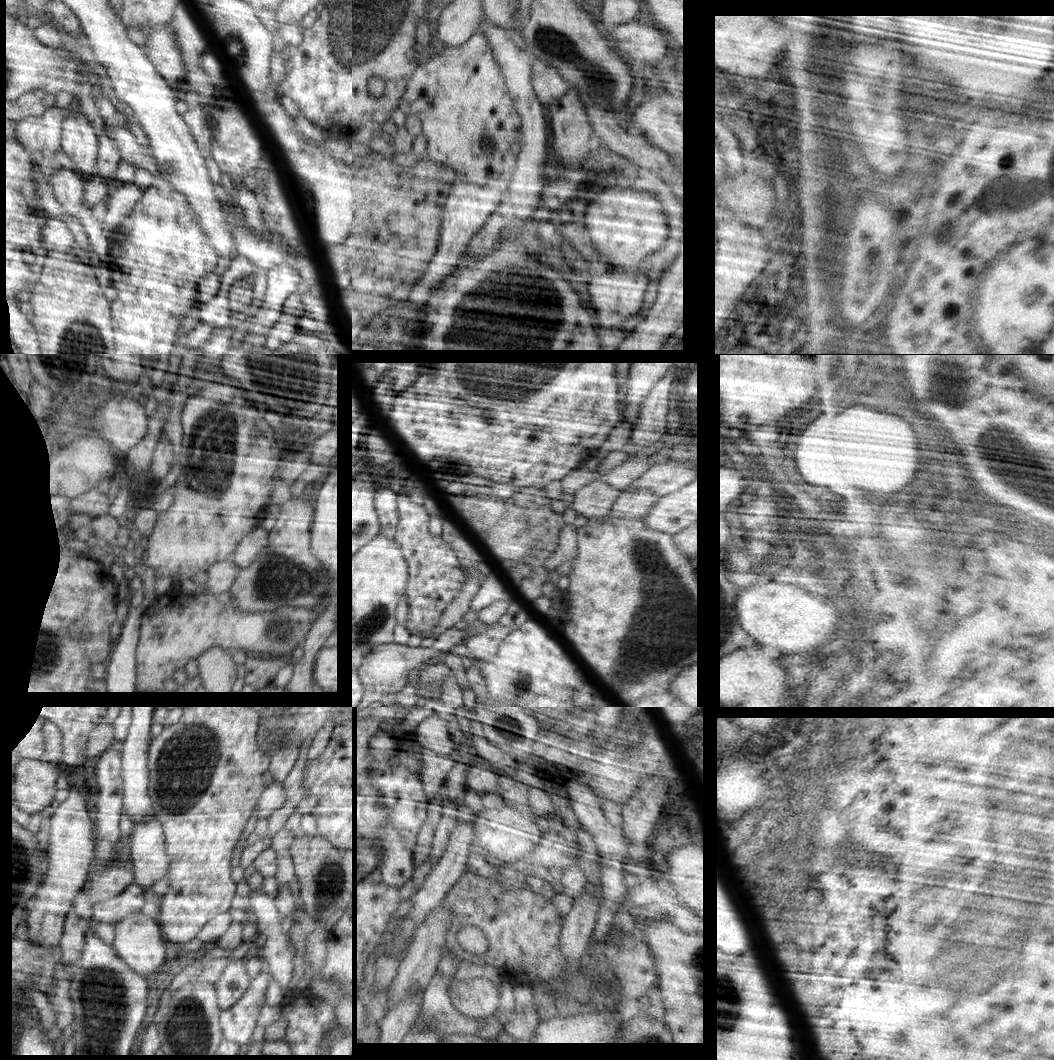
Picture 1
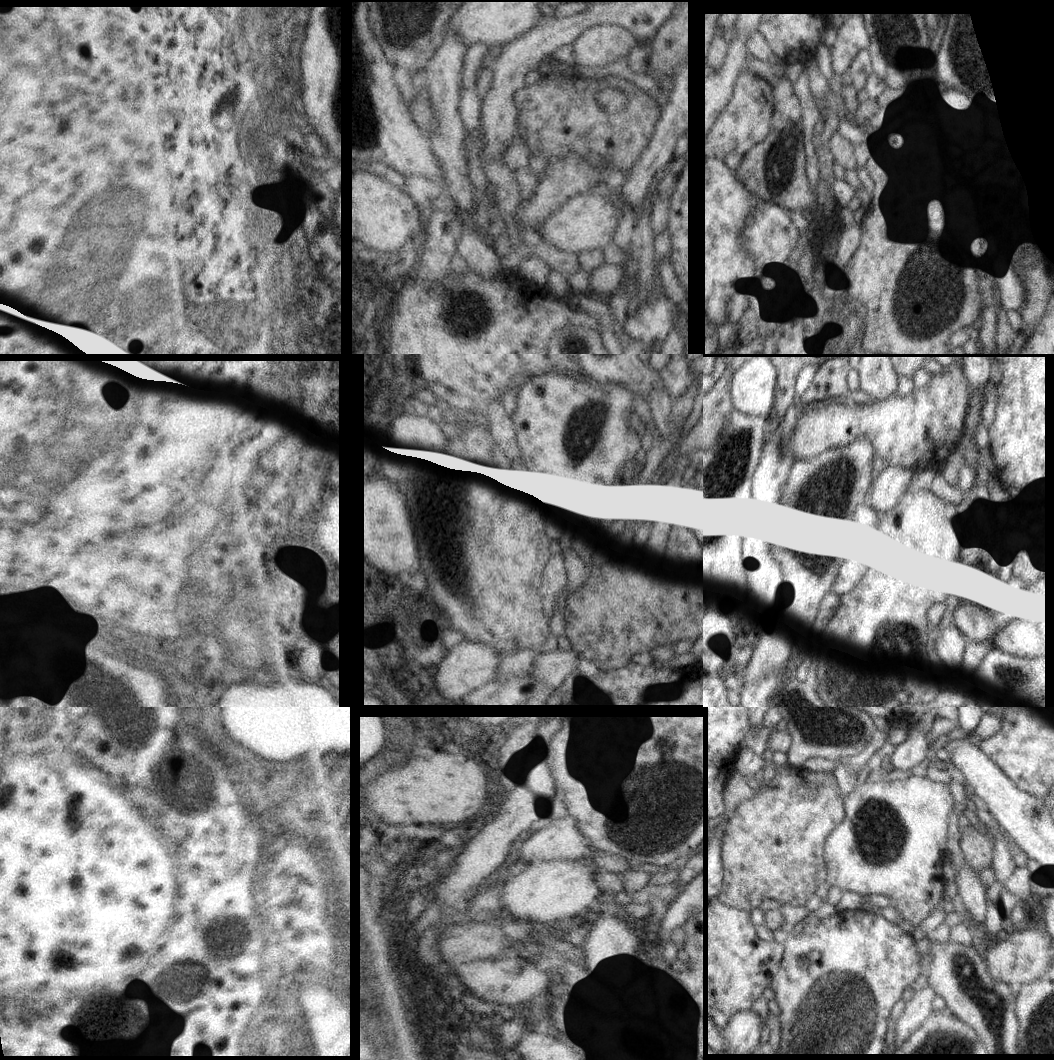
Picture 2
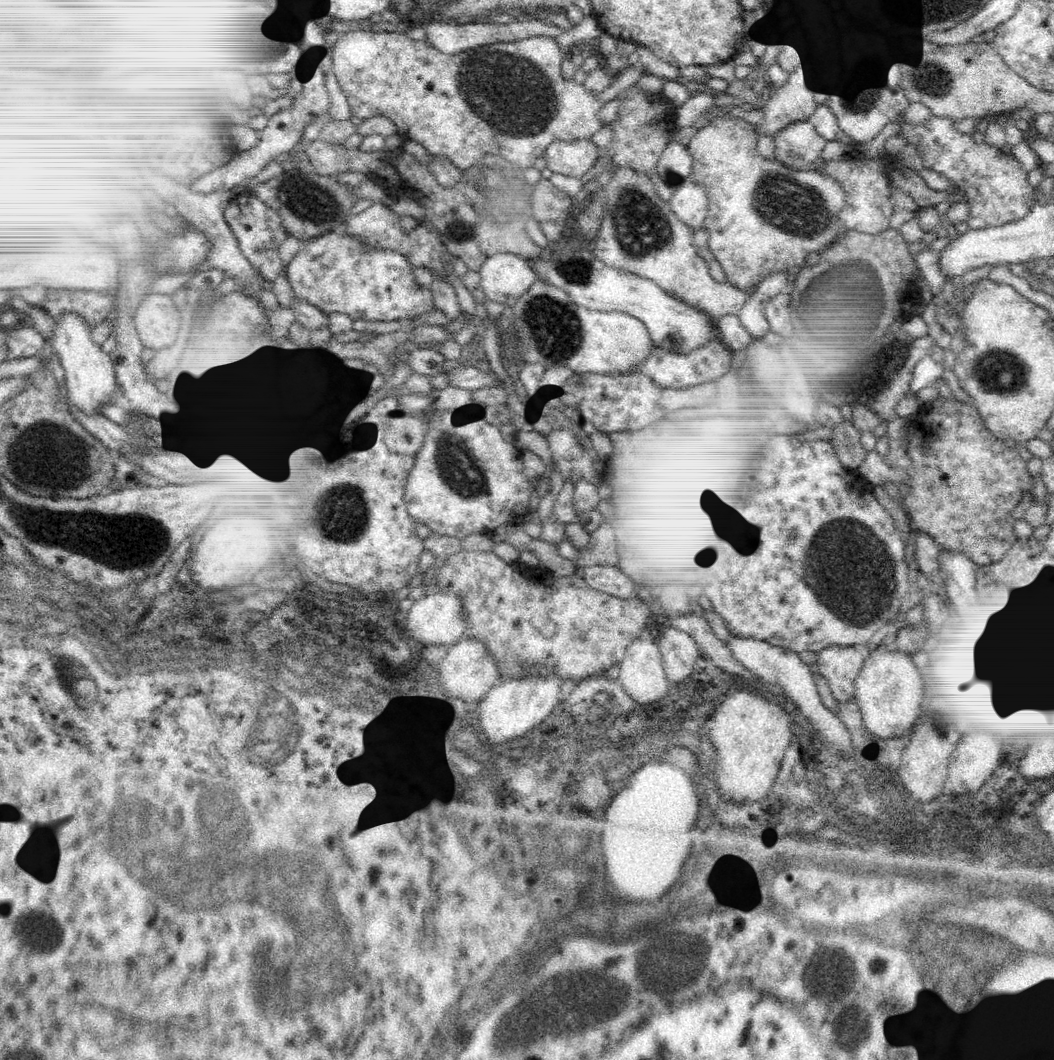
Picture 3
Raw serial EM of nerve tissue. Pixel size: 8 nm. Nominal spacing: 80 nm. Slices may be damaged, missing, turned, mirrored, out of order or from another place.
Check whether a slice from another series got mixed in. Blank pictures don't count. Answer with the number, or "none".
none

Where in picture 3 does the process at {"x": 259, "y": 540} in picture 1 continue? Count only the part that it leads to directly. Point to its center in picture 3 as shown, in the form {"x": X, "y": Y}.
{"x": 688, "y": 200}

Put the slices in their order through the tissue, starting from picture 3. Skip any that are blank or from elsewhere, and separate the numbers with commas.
3, 2, 1

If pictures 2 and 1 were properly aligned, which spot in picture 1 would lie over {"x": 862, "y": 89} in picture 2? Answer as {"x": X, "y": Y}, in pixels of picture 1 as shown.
{"x": 232, "y": 965}

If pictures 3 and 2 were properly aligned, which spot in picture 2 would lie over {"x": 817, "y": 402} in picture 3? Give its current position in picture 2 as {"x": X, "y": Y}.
{"x": 770, "y": 700}

